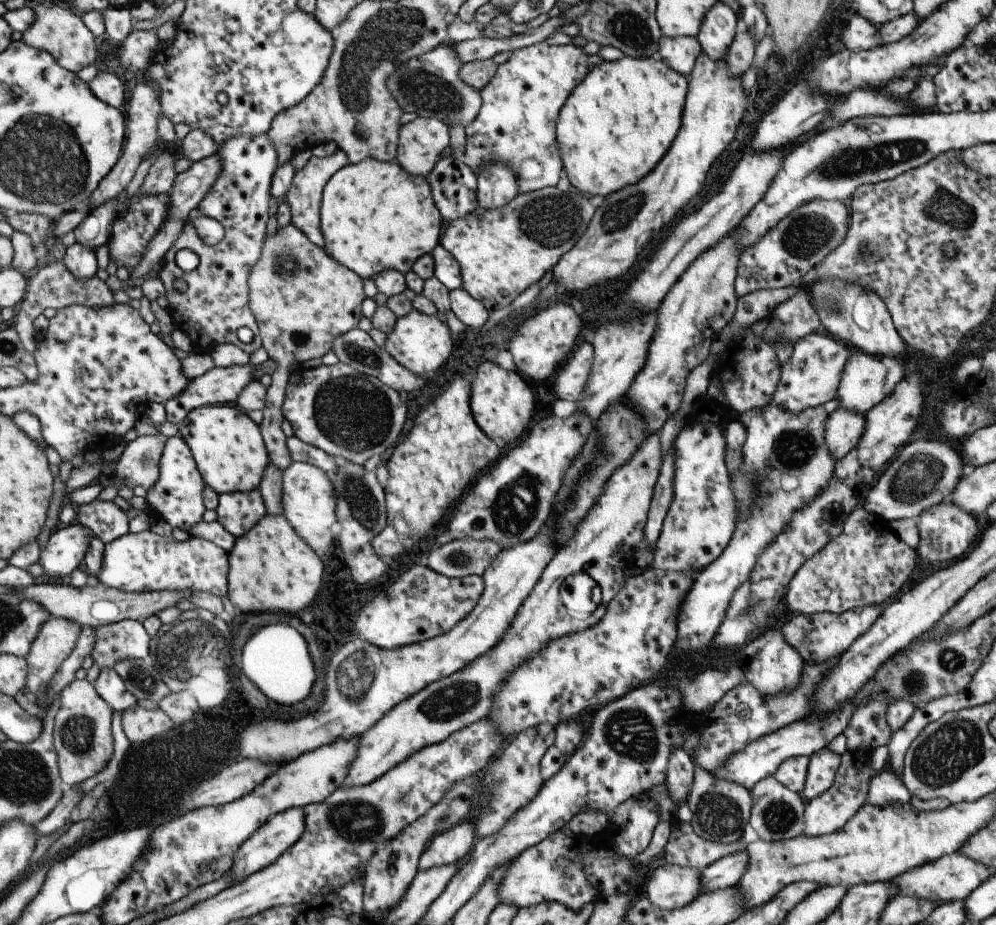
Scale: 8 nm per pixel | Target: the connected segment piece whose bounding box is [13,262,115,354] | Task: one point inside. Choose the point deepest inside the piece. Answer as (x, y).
(53, 286)

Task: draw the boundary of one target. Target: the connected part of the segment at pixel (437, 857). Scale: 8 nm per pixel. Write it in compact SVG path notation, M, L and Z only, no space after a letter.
M457 823L448 831L433 836L418 858L418 870L462 862L474 845L474 832L469 824Z

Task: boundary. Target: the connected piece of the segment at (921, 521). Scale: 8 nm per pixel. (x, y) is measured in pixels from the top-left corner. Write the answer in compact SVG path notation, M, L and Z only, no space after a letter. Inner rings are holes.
M942 500L940 503L929 505L918 514L915 521L918 530L916 554L925 562L933 564L933 562L945 562L953 558L960 559L975 544L973 540L977 536L976 521L956 504Z

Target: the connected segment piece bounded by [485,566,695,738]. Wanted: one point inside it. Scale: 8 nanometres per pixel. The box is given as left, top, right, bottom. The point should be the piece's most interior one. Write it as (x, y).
(575, 673)

